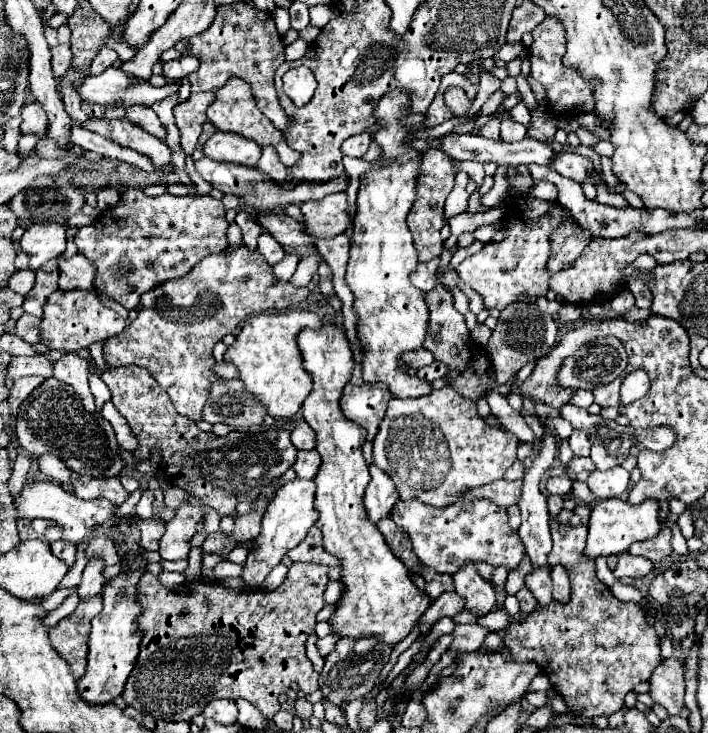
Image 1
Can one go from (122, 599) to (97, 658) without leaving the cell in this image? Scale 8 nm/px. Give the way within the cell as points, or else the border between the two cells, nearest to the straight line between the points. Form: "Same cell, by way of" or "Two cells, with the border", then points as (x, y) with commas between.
Same cell, by way of (116, 632)

